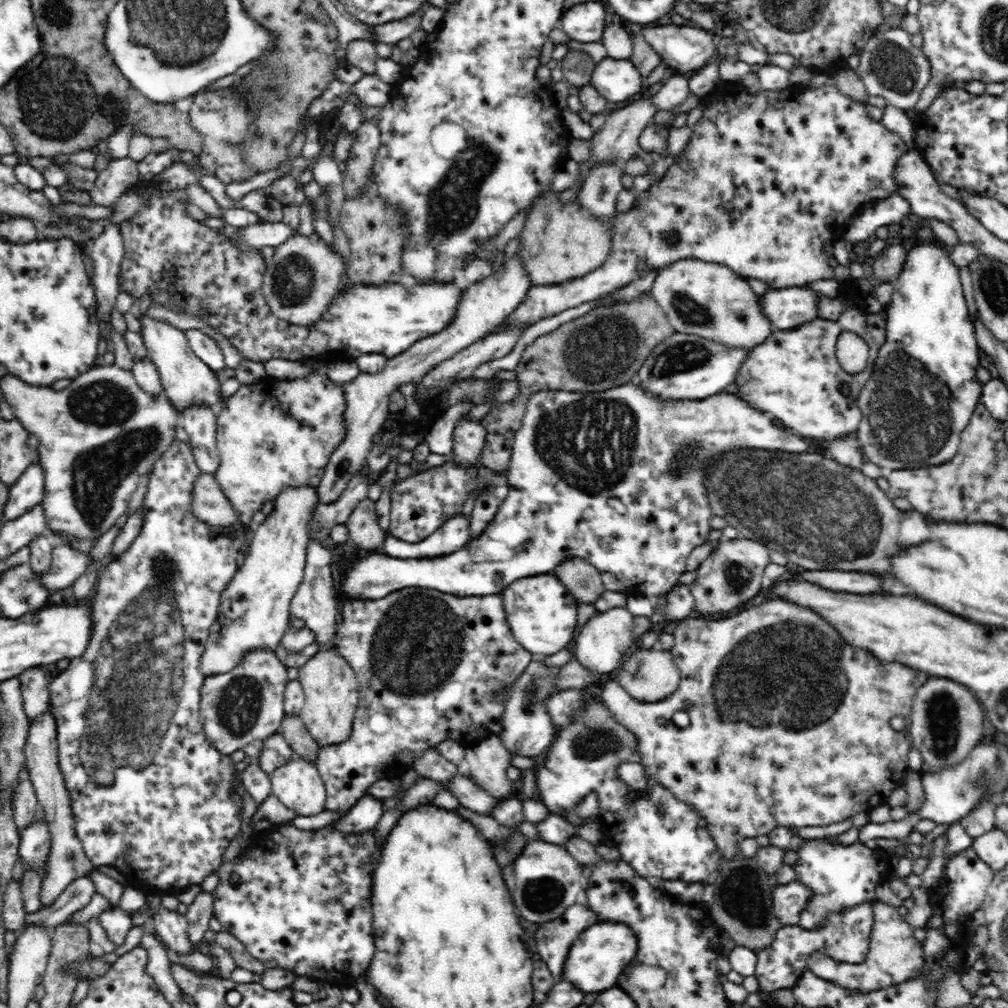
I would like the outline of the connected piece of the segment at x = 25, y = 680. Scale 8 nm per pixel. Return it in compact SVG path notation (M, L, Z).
M40 667L26 670L20 679L20 690L23 700L23 709L28 715L30 724L43 716L49 710L49 681L45 670Z

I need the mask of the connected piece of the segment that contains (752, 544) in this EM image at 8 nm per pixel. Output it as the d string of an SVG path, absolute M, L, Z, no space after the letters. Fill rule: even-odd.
M724 539L696 569L696 579L689 585L694 597L694 610L710 616L738 608L760 592L764 568L770 563L769 550L759 542L744 539Z

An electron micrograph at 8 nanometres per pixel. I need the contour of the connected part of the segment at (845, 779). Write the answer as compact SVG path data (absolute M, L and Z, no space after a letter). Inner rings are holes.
M788 601L763 602L724 619L682 619L676 626L673 636L675 642L670 651L673 661L680 670L680 682L670 696L658 702L640 702L630 696L617 679L607 676L599 679L602 689L600 698L603 698L603 703L613 720L633 734L634 752L637 753L638 762L645 770L645 776L650 780L656 780L656 785L668 789L678 800L694 806L705 818L709 833L723 860L738 857L735 843L742 838L768 835L778 827L796 829L803 826L830 826L851 818L858 812L867 812L878 805L888 805L890 793L904 785L905 774L909 770L908 752L912 744L906 738L905 728L901 731L894 730L890 720L894 716L903 716L908 728L913 698L918 688L929 679L928 674L914 671L896 662L882 662L876 657L869 657L867 654L860 656L856 654L856 650L848 650L848 646L844 646L844 642L840 642L840 638L832 634L832 626L828 626L828 622L820 622L820 618L812 614L812 610L800 610L800 606L792 604L788 606ZM677 710L688 713L690 719L688 726L682 728L673 723L672 715Z

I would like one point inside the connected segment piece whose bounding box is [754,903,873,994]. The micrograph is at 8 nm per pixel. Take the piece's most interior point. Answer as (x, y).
(844, 937)

